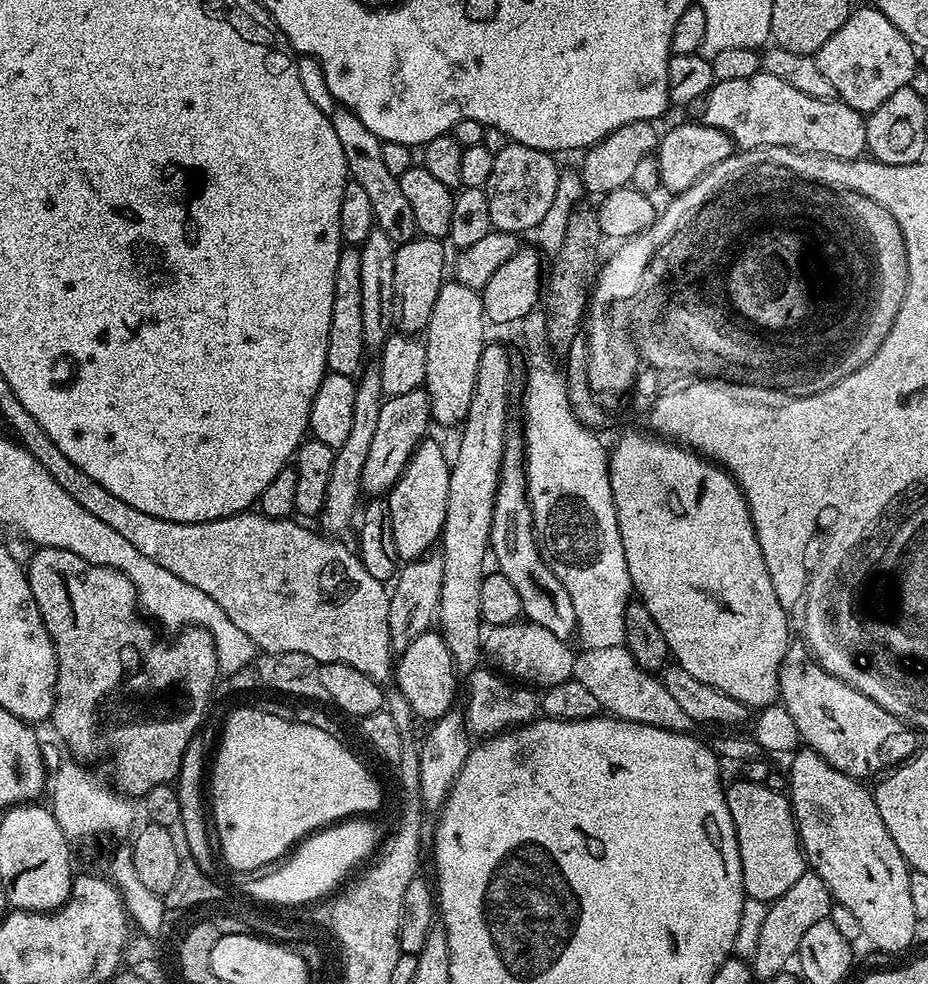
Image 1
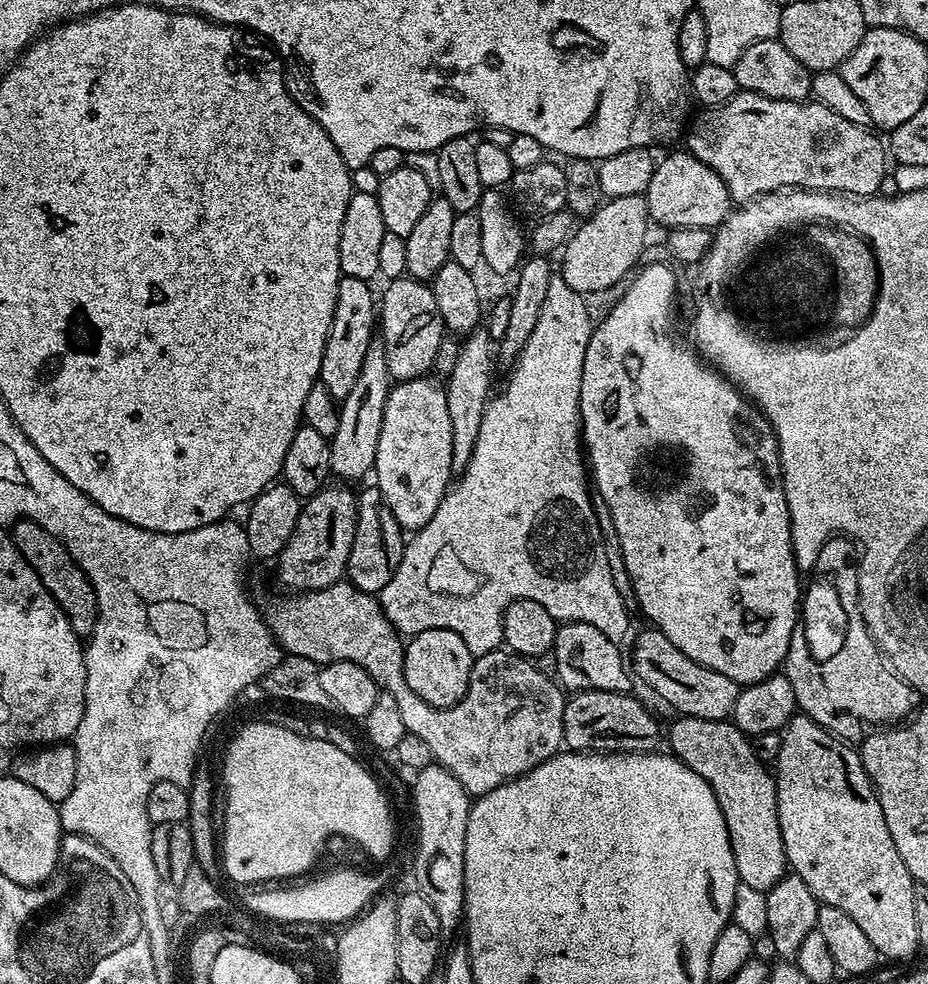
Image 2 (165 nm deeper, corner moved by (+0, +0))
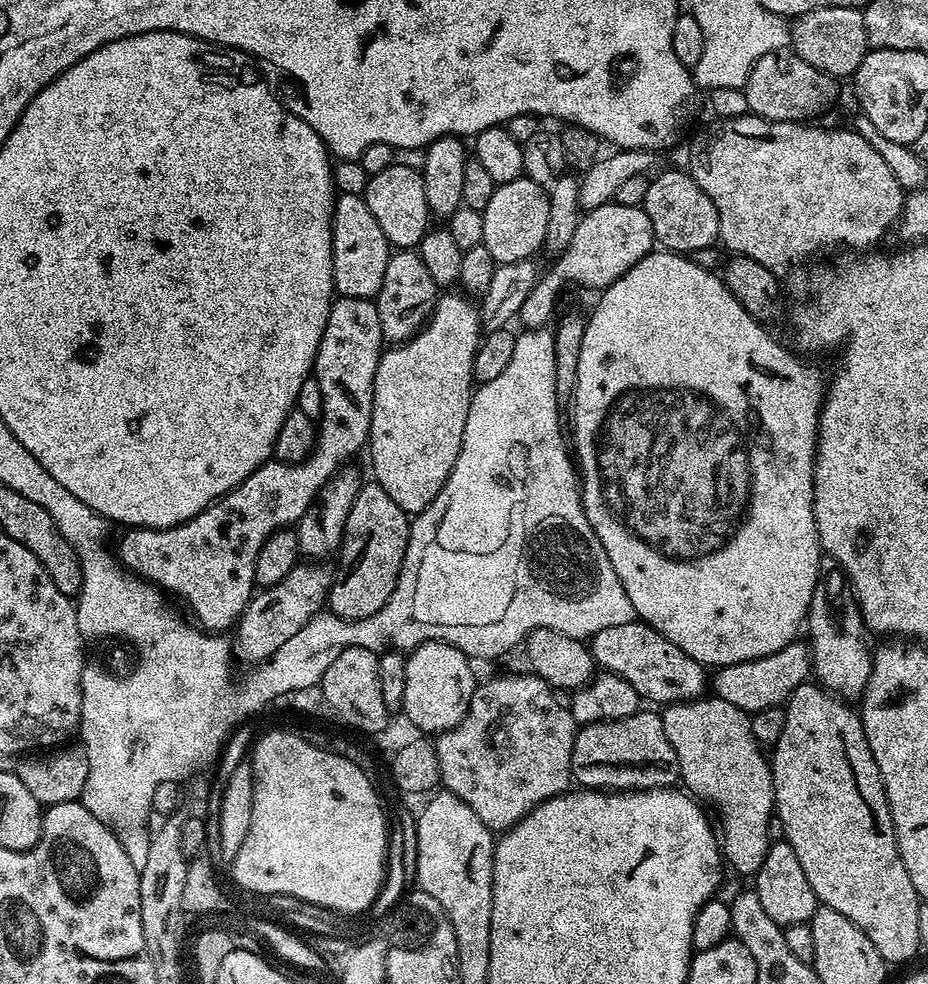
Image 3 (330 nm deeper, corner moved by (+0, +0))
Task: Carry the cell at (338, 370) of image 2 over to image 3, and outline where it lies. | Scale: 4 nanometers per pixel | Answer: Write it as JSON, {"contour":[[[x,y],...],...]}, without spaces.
{"contour":[[[336,296],[330,306],[326,330],[316,355],[314,375],[322,390],[322,414],[316,429],[316,445],[308,459],[301,464],[282,464],[275,458],[267,460],[261,468],[254,470],[254,474],[250,474],[250,478],[184,524],[173,528],[128,528],[120,540],[120,552],[118,548],[120,563],[141,580],[151,582],[165,593],[173,592],[181,596],[185,606],[192,611],[191,619],[199,627],[213,634],[227,633],[239,621],[254,595],[254,562],[266,538],[297,524],[312,505],[318,490],[322,490],[331,476],[351,461],[348,459],[360,447],[363,449],[367,445],[374,406],[374,374],[385,348],[375,299]]]}

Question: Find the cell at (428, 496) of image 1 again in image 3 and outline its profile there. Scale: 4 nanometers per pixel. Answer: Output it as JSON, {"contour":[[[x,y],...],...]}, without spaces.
{"contour":[[[441,295],[436,301],[436,307],[433,308],[431,316],[429,316],[427,322],[425,322],[423,328],[420,329],[416,335],[411,336],[410,339],[404,341],[402,344],[397,344],[395,346],[389,347],[387,350],[381,352],[380,361],[378,362],[378,370],[374,374],[374,406],[372,407],[372,421],[370,422],[370,430],[368,431],[368,443],[367,447],[372,448],[372,472],[374,475],[375,483],[382,486],[382,490],[386,490],[386,494],[390,494],[390,498],[394,498],[394,502],[398,502],[398,506],[403,510],[403,512],[409,514],[415,514],[426,510],[426,506],[430,506],[430,502],[434,502],[434,498],[438,498],[438,490],[444,488],[444,483],[450,478],[450,470],[454,470],[454,462],[458,462],[458,450],[462,450],[462,434],[466,430],[466,418],[470,414],[470,402],[472,401],[472,393],[474,391],[474,381],[472,378],[472,363],[476,357],[476,350],[480,346],[482,339],[482,327],[480,322],[480,313],[478,311],[477,305],[467,300],[464,296],[444,296]]]}

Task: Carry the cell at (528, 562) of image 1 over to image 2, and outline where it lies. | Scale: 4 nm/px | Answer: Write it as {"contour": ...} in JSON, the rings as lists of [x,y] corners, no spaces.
{"contour":[[[564,622],[556,629],[556,656],[555,679],[561,688],[569,693],[582,691],[614,691],[631,693],[633,691],[634,676],[626,663],[626,656],[620,653],[621,645],[615,640],[606,638],[602,630],[594,630],[589,624],[574,624]]]}

